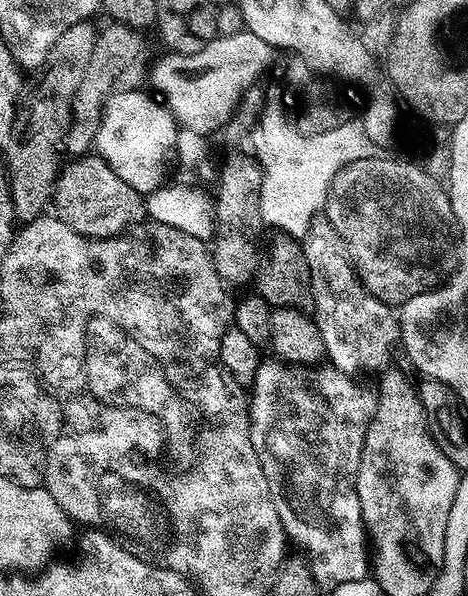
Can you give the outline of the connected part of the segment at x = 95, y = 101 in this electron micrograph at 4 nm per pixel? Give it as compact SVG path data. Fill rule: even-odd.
M110 23L97 34L93 50L90 57L90 64L86 65L85 76L78 85L78 90L71 103L72 121L64 134L63 148L73 154L73 158L81 158L91 152L94 146L94 139L100 127L101 116L107 99L111 94L125 84L130 90L140 89L144 84L144 61L141 58L144 45L137 30L131 29L122 24Z

